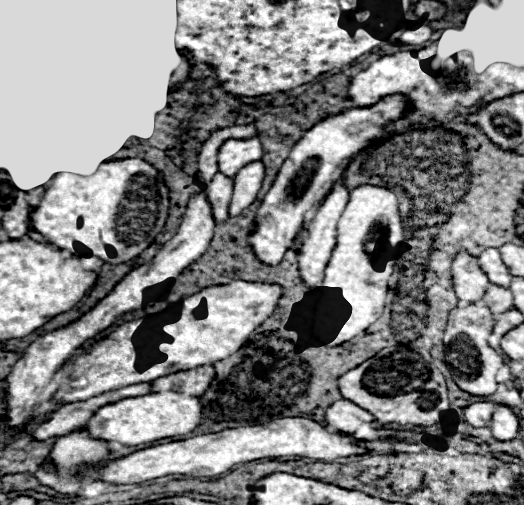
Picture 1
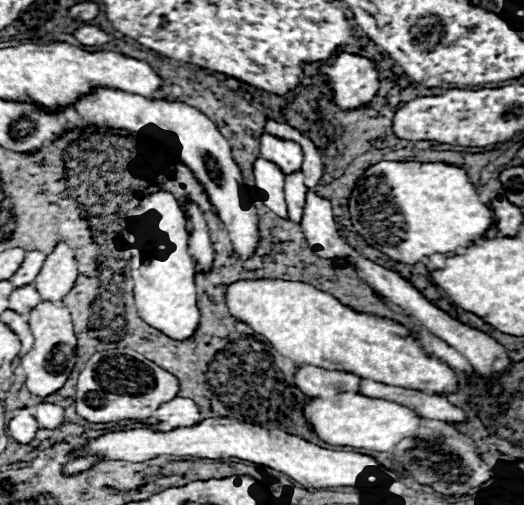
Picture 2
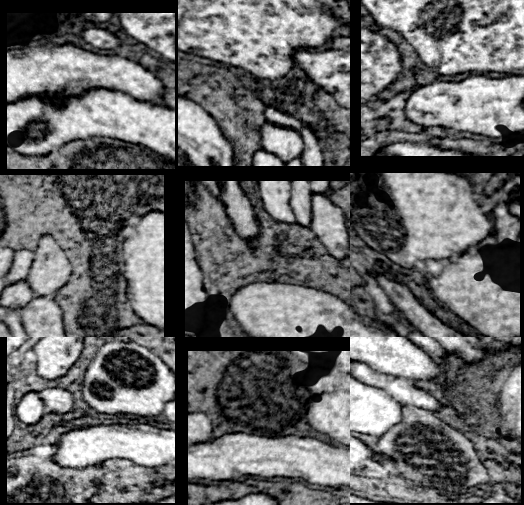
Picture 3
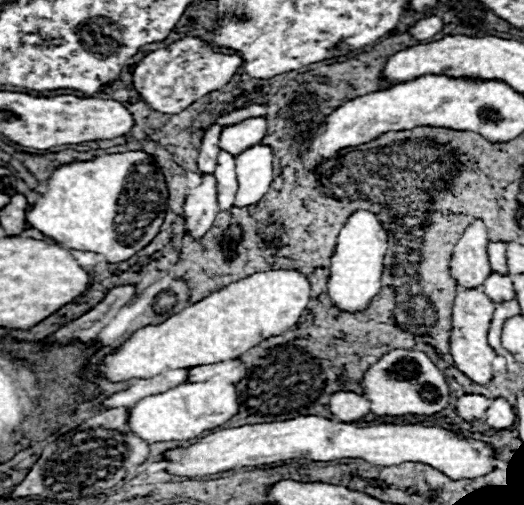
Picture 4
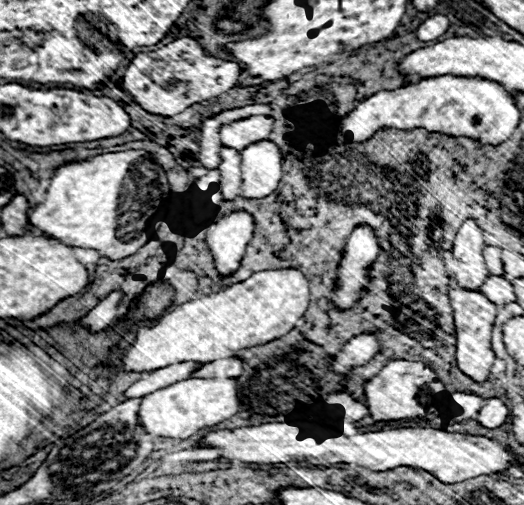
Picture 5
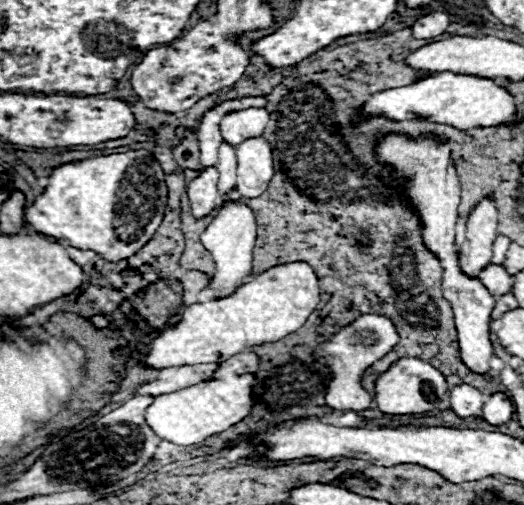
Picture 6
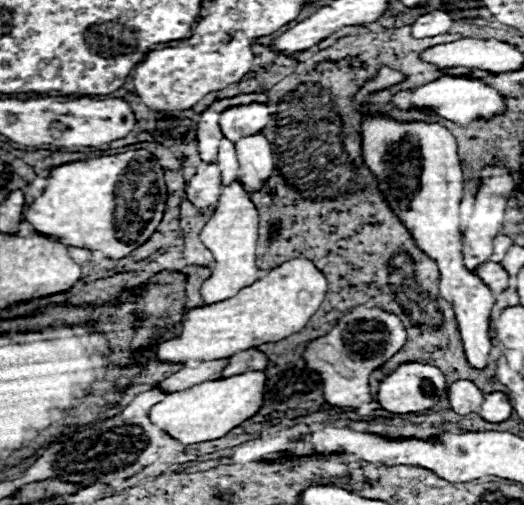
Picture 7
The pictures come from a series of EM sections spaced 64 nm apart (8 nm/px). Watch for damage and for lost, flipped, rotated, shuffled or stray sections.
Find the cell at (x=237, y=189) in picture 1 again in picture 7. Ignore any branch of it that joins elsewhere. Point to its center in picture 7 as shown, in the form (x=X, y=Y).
(x=256, y=157)

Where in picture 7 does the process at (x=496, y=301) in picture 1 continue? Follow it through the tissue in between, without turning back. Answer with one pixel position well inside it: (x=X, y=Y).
(x=494, y=275)

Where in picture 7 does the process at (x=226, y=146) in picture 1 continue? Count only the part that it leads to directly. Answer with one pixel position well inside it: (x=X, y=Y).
(x=236, y=123)

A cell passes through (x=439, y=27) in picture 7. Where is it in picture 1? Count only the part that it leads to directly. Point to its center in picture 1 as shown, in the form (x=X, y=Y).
(x=421, y=34)

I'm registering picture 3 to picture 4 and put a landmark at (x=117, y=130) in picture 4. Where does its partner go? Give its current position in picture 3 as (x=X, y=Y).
(x=418, y=117)

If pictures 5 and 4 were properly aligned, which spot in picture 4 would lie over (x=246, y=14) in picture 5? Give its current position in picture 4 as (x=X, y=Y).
(x=251, y=4)

